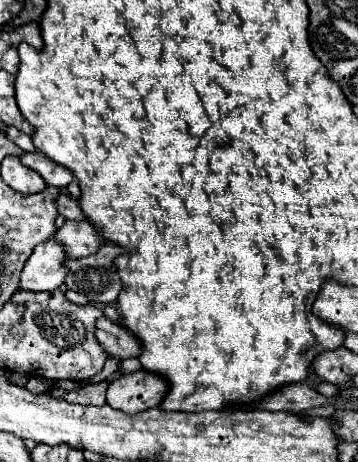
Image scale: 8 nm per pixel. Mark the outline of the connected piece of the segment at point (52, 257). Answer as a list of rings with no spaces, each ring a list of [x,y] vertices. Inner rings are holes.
[[[51,238],[39,244],[23,266],[19,288],[31,292],[55,290],[65,280],[63,248]]]

